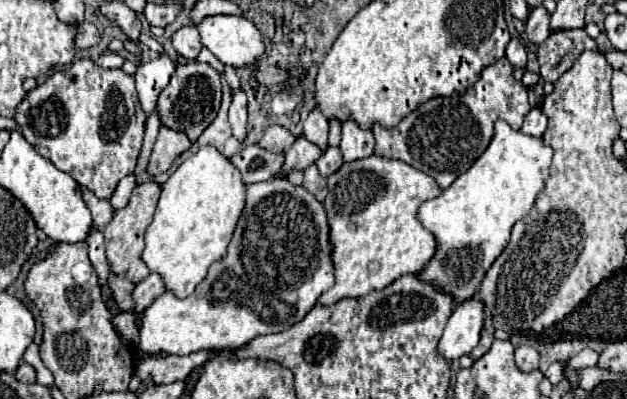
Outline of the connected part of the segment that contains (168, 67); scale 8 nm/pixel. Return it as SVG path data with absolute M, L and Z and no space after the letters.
M141 34L139 41L150 49L158 49L160 53L158 58L148 60L146 64L140 64L138 72L134 74L142 110L150 116L150 112L156 108L156 100L158 100L160 92L168 86L168 82L170 82L170 78L172 78L172 74L176 70L176 64L163 50L162 45L152 36Z

